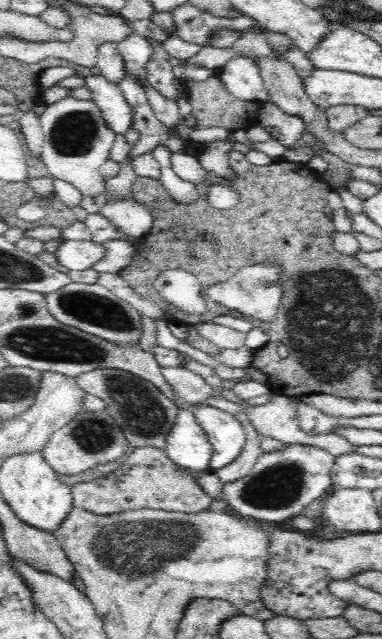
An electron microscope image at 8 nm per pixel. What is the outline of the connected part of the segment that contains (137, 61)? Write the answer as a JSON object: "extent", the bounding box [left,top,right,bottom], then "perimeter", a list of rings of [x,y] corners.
{"extent":[118,32,154,90],"perimeter":[[[133,32],[126,40],[118,42],[118,52],[124,59],[126,74],[135,76],[138,85],[142,85],[145,90],[148,90],[150,83],[148,83],[147,64],[154,54],[152,41]]]}

